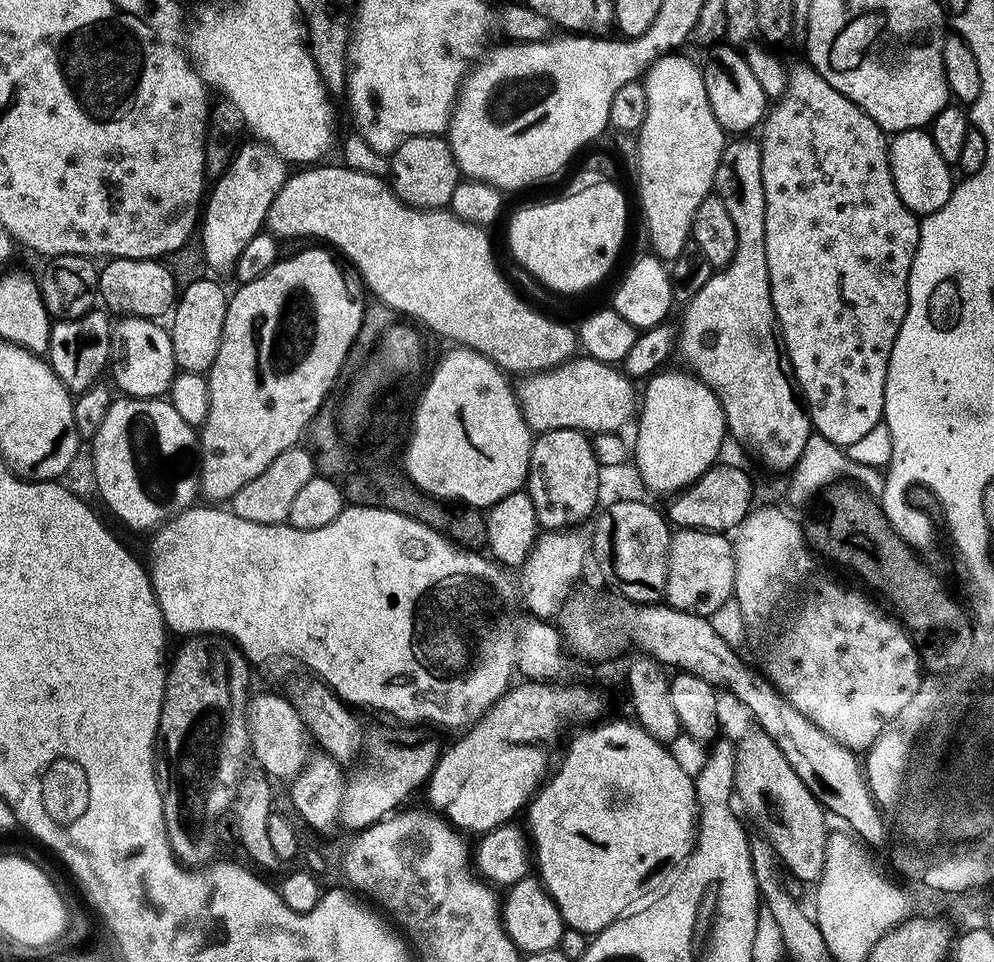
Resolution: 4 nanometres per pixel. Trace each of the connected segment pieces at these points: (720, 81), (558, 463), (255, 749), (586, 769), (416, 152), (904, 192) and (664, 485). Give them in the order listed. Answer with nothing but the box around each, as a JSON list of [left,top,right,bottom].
[[702,42,770,133],[526,428,600,530],[248,692,312,780],[526,719,698,934],[387,135,462,208],[892,128,954,218],[634,370,726,494]]

